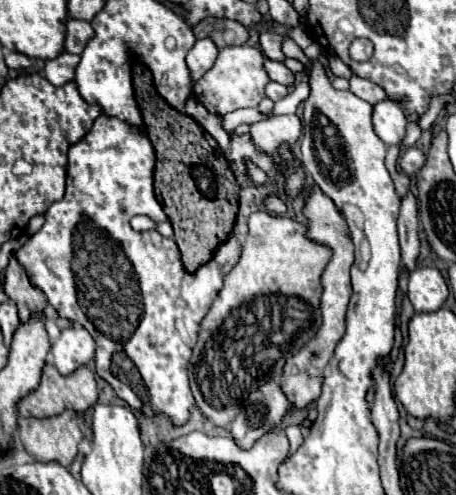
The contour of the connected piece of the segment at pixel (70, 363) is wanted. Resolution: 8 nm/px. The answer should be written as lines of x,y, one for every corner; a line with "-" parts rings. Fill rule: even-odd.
73,324
61,330
61,336
53,344
51,352
57,370
61,374
69,374
79,366
85,366
95,356
95,340
83,326

